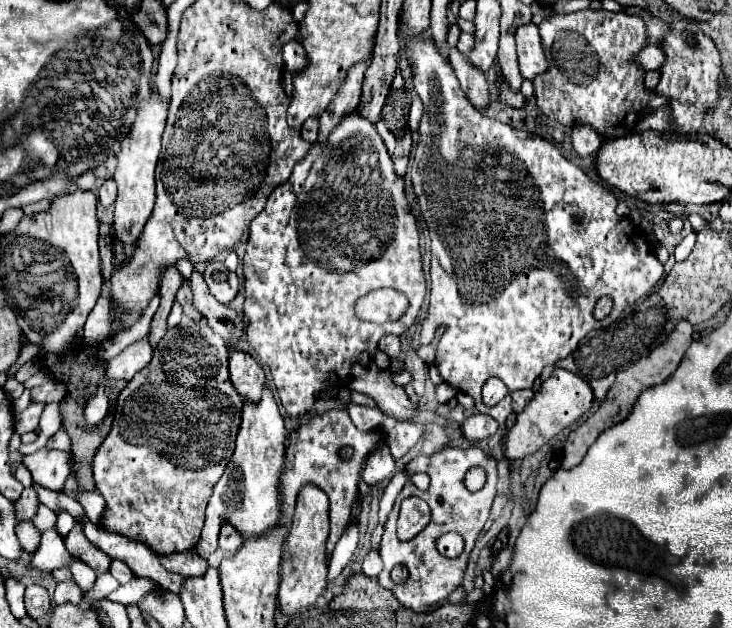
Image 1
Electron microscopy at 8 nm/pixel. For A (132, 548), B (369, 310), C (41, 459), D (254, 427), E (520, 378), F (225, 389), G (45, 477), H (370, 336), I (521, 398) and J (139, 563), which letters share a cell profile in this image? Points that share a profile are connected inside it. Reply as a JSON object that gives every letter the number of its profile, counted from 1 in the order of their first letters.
{"A":1,"B":2,"C":3,"D":4,"E":5,"F":6,"G":3,"H":7,"I":8,"J":1}

